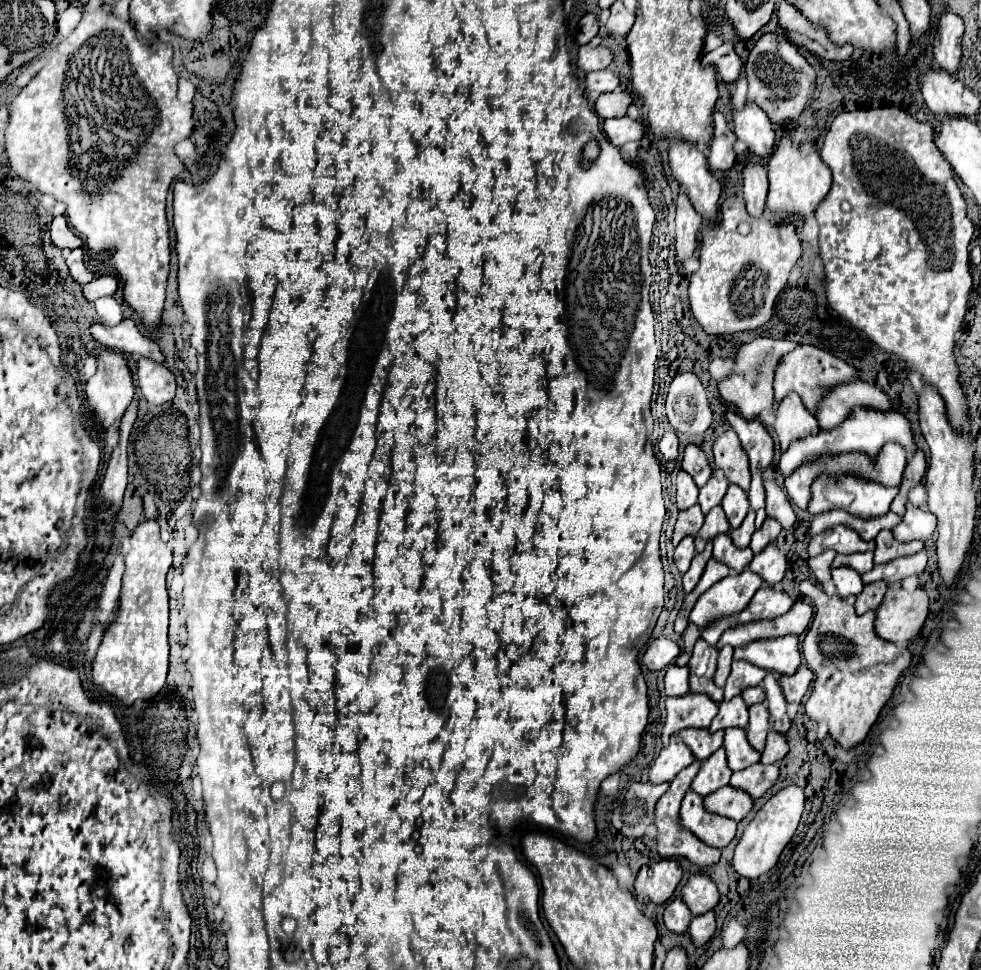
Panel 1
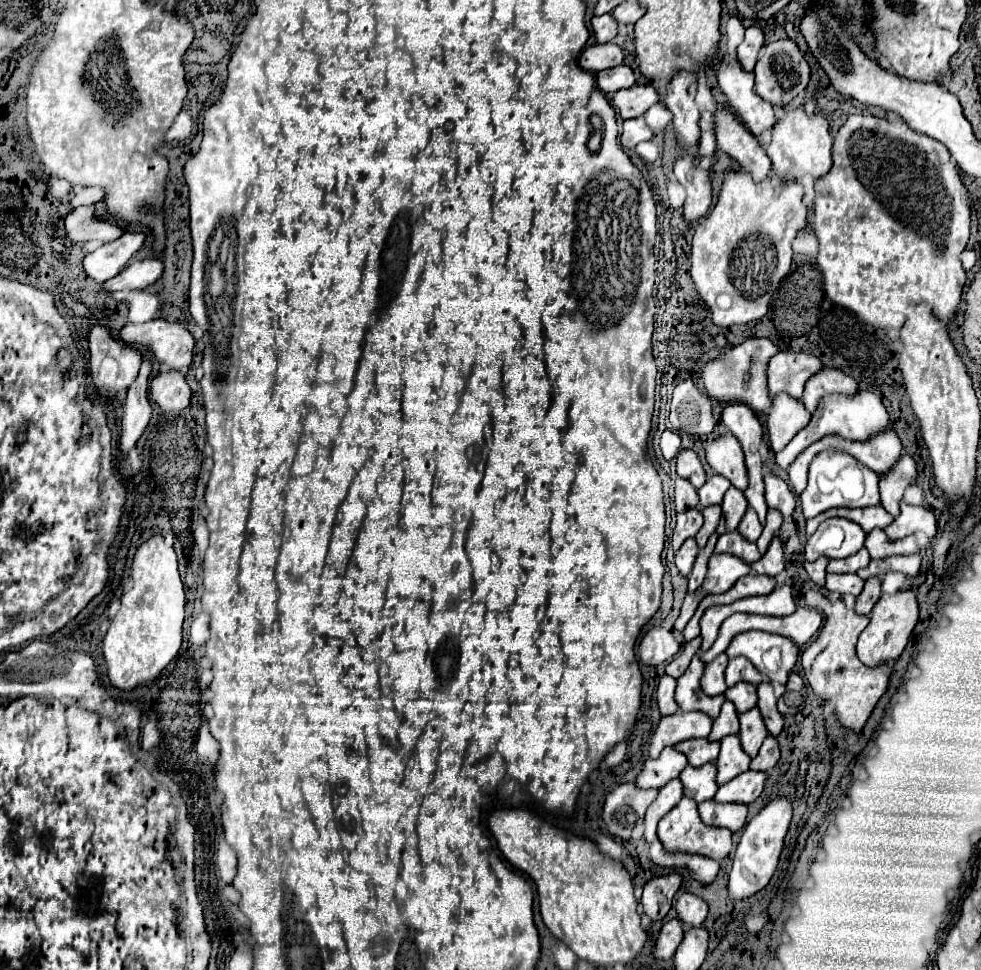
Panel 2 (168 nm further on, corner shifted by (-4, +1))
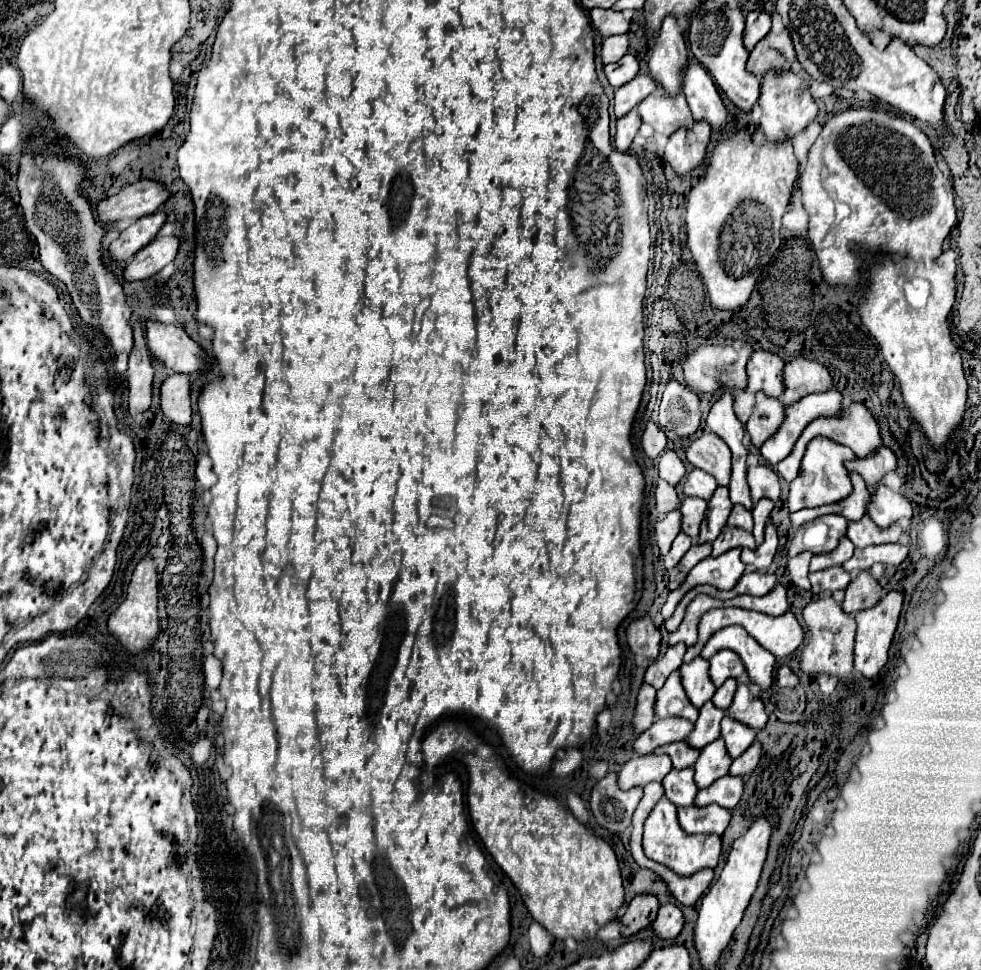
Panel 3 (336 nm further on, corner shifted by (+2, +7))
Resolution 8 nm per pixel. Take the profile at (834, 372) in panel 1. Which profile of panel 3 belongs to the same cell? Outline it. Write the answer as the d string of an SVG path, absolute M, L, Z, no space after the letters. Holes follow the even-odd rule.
M754 351L748 359L748 387L746 391L764 391L770 397L780 397L784 393L782 367L786 361L770 351Z

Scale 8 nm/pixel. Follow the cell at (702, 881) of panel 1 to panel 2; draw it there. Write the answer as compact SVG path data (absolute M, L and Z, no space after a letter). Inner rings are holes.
M682 893L676 901L676 913L678 919L688 927L700 927L708 915L708 905L692 893Z

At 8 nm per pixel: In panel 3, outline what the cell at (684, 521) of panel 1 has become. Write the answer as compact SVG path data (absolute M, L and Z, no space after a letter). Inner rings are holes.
M670 511L668 515L664 515L662 521L656 523L656 535L658 535L658 545L662 555L670 551L674 537L680 533L680 525L682 525L682 515L678 511Z

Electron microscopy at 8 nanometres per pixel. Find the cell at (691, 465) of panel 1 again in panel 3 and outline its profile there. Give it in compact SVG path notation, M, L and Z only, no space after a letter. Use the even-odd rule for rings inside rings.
M666 451L660 457L658 467L660 467L660 477L666 479L672 485L680 483L684 479L684 475L686 475L686 465L684 465L684 461L674 451Z

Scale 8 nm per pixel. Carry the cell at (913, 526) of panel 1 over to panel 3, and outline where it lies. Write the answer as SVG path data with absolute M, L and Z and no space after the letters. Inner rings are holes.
M880 485L872 493L872 503L870 503L868 511L870 511L868 513L870 519L880 529L888 529L892 523L902 523L904 527L908 527L912 517L914 517L912 503L904 495L894 493L884 485Z

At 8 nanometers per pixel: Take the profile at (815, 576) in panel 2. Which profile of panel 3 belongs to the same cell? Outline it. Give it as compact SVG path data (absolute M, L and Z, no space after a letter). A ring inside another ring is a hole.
M800 553L798 557L792 557L788 561L788 569L792 575L792 583L798 585L800 589L810 589L810 581L808 581L808 565L814 553Z

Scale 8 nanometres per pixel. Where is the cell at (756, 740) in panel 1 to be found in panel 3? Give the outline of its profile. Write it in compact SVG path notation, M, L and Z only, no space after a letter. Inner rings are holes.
M726 715L722 719L722 739L726 741L730 757L736 759L756 741L756 731L750 729L748 725L742 725L740 721L734 721L734 717Z

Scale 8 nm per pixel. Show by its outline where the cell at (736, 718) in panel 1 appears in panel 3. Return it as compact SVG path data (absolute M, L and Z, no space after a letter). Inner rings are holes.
M712 701L704 703L704 705L700 707L700 717L698 717L698 721L694 723L694 731L690 733L690 737L688 737L686 741L688 741L692 747L696 747L696 749L702 749L704 745L712 743L714 739L720 737L718 725L720 725L722 717L724 717L724 711L718 709Z

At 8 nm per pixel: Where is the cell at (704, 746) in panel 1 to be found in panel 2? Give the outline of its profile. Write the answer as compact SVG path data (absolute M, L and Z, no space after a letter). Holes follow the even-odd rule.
M690 739L690 741L676 745L676 751L684 753L688 759L688 765L692 765L692 767L702 767L706 763L716 761L718 749L720 749L720 745L710 743L708 739Z

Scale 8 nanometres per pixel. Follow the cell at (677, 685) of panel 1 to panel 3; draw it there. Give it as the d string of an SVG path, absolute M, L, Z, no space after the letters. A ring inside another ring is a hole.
M642 685L640 693L638 693L638 707L636 707L636 717L634 717L634 727L636 733L642 733L644 729L648 729L654 721L654 697L656 697L656 689L652 685Z

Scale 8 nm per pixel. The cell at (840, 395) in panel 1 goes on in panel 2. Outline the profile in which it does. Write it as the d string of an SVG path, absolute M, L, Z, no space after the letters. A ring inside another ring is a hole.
M822 367L822 371L818 371L816 375L812 375L812 379L808 379L800 401L802 401L804 407L812 413L812 411L816 409L816 403L818 403L824 395L828 395L828 393L854 395L856 391L858 391L856 379L852 379L850 375L842 373L840 369Z

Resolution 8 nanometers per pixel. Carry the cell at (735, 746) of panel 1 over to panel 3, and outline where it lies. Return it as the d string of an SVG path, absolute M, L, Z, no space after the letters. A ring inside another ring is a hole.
M722 737L708 743L702 751L698 761L694 763L696 771L696 785L710 787L716 779L724 777L728 773L728 767L732 765L732 757L726 753L726 745L722 745Z

